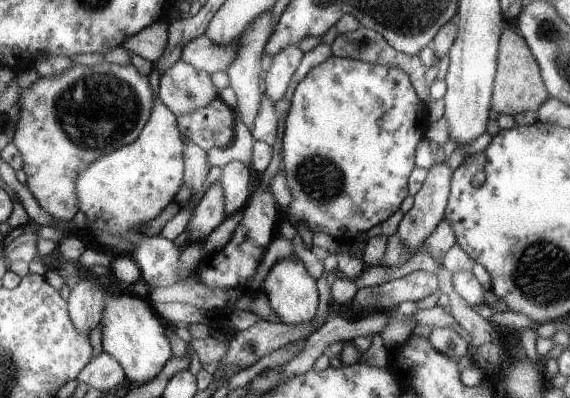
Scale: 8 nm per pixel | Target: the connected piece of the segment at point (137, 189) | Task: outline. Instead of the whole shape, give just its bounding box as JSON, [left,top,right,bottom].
[76,67,186,256]

